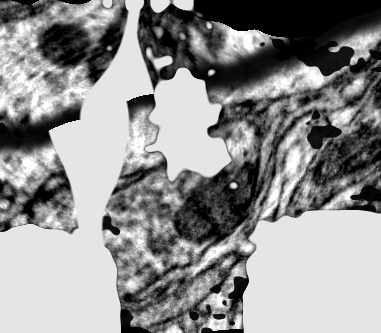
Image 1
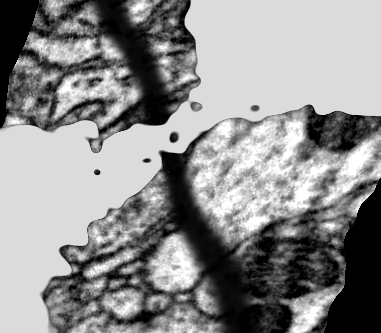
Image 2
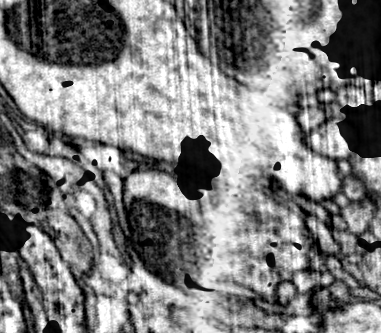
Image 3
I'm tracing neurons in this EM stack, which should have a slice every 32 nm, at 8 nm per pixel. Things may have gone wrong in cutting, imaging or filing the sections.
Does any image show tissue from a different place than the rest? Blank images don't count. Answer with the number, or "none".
none

